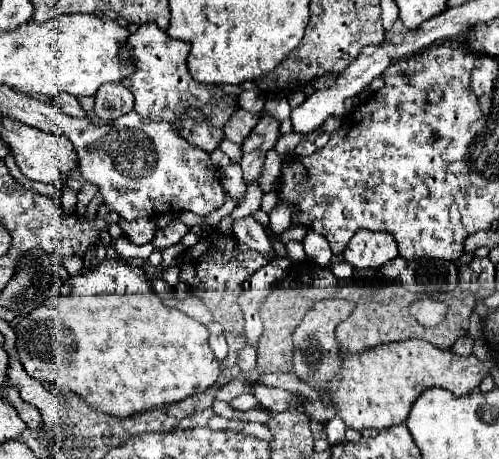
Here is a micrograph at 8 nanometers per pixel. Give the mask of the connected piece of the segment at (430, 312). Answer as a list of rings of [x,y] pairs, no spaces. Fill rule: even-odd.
[[[419,298],[409,306],[411,316],[427,328],[435,328],[437,324],[441,324],[445,320],[447,314],[447,304],[441,300],[431,300],[431,298]]]

